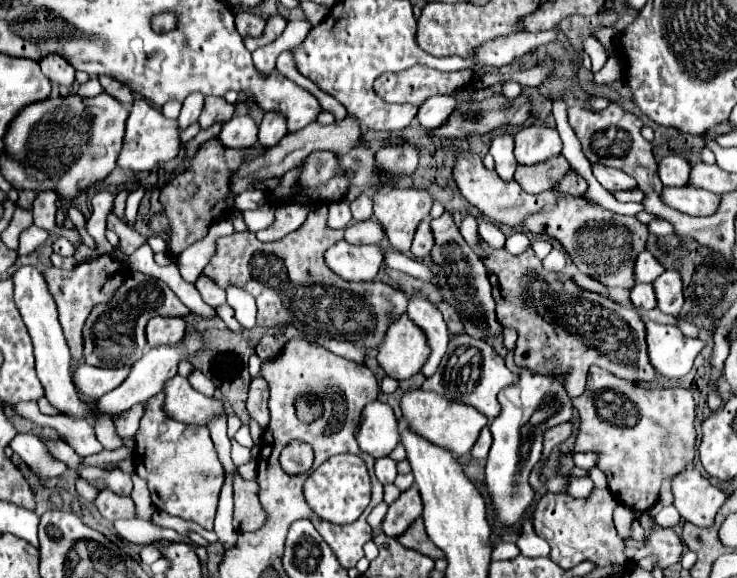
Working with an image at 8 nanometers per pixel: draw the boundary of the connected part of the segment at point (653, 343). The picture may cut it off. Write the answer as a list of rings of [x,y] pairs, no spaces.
[[[651,320],[645,324],[649,360],[655,372],[663,378],[683,378],[691,370],[693,360],[703,350],[705,342],[685,336],[677,326],[655,324]]]

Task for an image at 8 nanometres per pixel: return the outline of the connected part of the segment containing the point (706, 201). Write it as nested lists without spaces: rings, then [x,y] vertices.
[[[691,186],[663,188],[661,200],[667,206],[689,216],[711,216],[719,210],[719,204],[721,204],[721,196],[715,196],[707,190],[691,188]]]

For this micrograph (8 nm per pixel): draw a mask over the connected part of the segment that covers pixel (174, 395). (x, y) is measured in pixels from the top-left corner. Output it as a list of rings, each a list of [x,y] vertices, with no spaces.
[[[181,374],[165,384],[165,412],[173,420],[197,426],[207,426],[211,420],[227,414],[223,400],[195,392]]]

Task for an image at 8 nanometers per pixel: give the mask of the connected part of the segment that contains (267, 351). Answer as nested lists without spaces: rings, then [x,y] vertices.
[[[267,334],[267,336],[263,336],[259,340],[255,352],[261,356],[261,360],[267,360],[267,358],[275,356],[283,348],[285,342],[287,342],[287,338],[283,338],[283,336],[271,336],[271,334]]]

